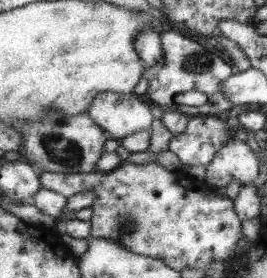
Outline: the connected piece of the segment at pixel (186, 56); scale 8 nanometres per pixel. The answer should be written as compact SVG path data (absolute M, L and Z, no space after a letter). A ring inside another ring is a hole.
M174 31L160 33L163 60L146 68L145 80L149 83L147 88L147 99L160 109L176 111L190 117L205 117L208 115L218 116L219 112L232 109L234 106L223 98L221 94L222 82L233 74L231 64L221 60L217 54L207 52L201 44L193 42L191 38ZM199 90L208 97L208 102L203 106L189 107L185 104L177 104L175 97L178 94Z

